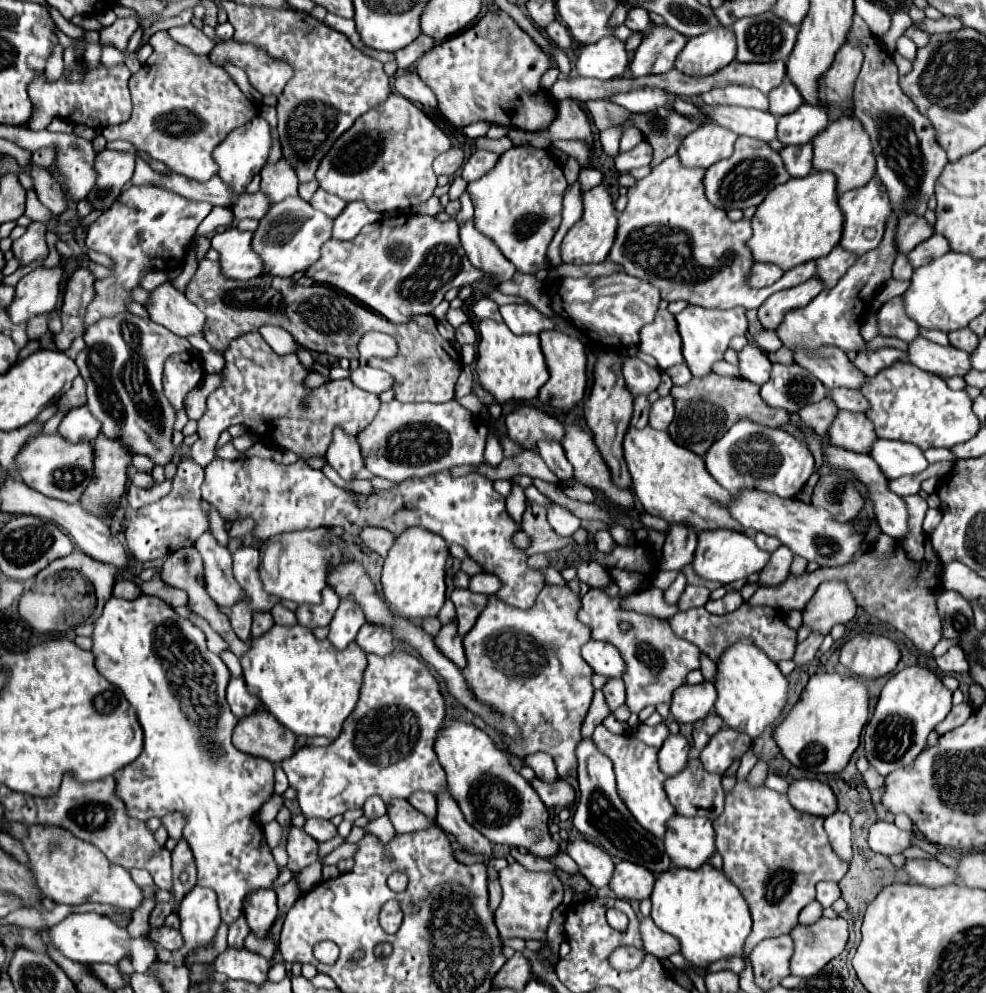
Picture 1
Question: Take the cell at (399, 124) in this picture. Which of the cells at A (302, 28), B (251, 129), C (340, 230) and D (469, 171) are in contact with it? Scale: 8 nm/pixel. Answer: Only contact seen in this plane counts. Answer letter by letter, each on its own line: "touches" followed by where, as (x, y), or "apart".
A: touches (345, 131)
B: apart
C: touches (366, 205)
D: apart

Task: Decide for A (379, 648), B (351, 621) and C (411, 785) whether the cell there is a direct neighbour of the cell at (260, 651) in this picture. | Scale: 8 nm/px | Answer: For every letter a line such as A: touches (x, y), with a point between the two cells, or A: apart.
A: touches (360, 648)
B: touches (336, 648)
C: touches (357, 699)

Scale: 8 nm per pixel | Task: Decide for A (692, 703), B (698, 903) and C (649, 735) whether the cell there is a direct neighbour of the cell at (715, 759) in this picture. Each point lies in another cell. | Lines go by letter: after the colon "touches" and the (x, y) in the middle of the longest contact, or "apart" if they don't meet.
A: apart
B: apart
C: apart

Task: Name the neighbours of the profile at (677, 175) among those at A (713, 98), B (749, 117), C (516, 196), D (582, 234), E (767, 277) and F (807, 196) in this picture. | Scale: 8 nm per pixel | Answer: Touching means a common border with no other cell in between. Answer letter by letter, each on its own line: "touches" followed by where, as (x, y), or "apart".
A: apart
B: apart
C: touches (615, 263)
D: touches (615, 235)
E: touches (764, 286)
F: touches (749, 239)

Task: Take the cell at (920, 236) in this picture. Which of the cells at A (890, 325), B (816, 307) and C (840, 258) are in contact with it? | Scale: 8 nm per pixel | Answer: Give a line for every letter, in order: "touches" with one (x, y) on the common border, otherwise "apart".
A: apart
B: touches (893, 234)
C: apart

